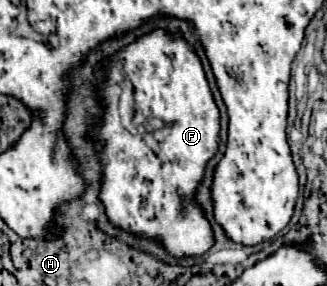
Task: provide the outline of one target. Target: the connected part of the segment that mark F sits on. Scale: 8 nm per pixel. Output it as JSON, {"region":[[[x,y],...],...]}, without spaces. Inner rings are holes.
{"region":[[[156,28],[150,34],[138,36],[132,44],[124,46],[118,52],[118,56],[112,60],[112,64],[108,66],[108,72],[104,76],[104,88],[96,90],[94,94],[102,106],[102,120],[90,130],[88,138],[102,144],[100,156],[104,160],[104,166],[102,166],[102,174],[100,174],[98,198],[104,204],[108,222],[114,228],[134,234],[136,238],[146,238],[146,240],[158,242],[160,246],[164,246],[164,250],[170,256],[176,256],[176,258],[202,256],[204,252],[208,252],[214,246],[214,232],[212,232],[212,226],[210,226],[206,214],[194,204],[194,194],[204,180],[206,164],[218,152],[220,110],[214,102],[202,62],[200,62],[198,54],[194,52],[194,48],[188,44],[188,40],[180,32],[168,32],[164,28]],[[126,84],[130,84],[130,86],[144,84],[144,94],[150,96],[150,110],[166,110],[164,132],[162,132],[162,136],[154,134],[158,148],[160,148],[158,154],[154,154],[146,146],[146,142],[142,138],[146,132],[144,126],[136,126],[136,120],[132,118],[132,122],[134,122],[132,126],[136,130],[130,132],[122,124],[120,92],[122,92],[122,86],[126,86]]]}

